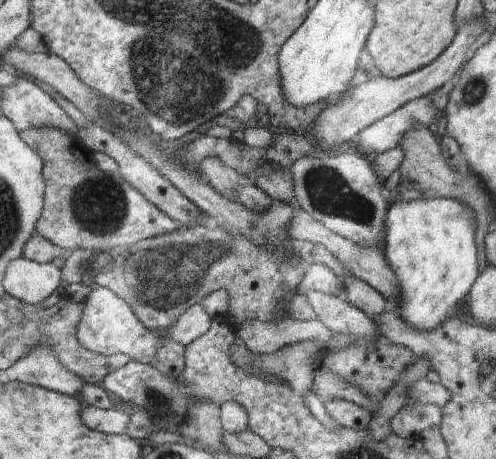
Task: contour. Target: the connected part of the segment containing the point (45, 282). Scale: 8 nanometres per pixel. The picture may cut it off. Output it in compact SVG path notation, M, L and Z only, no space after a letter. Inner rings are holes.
M23 254L10 262L1 283L10 296L36 305L60 286L60 275L61 269L53 263L34 262Z

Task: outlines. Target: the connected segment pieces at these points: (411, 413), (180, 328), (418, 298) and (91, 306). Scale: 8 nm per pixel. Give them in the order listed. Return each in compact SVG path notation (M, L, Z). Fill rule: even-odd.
M433 404L402 407L390 420L393 432L402 438L417 438L422 431L440 428L441 424L441 408Z
M199 303L190 306L180 315L178 322L166 328L166 336L172 338L180 344L190 344L200 336L209 331L213 318L208 310Z
M452 198L396 200L388 206L381 249L396 276L396 312L414 330L434 330L454 317L458 302L473 288L479 275L474 242L474 212Z
M106 287L94 288L86 298L84 309L76 330L77 339L84 348L102 356L125 354L143 363L149 363L154 358L162 333L146 328L121 295Z

